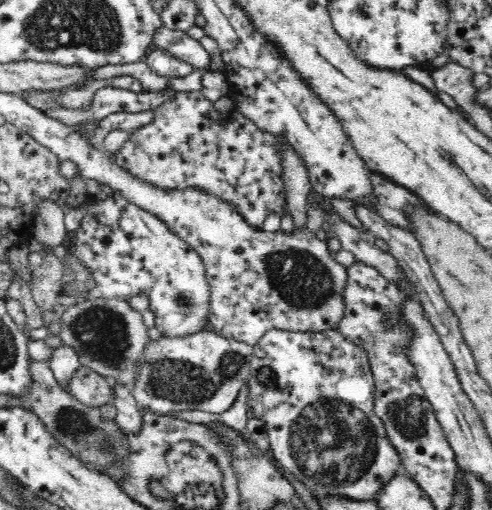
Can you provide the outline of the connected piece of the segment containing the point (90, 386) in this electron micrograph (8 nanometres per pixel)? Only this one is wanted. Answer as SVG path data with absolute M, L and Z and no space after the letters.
M82 365L68 379L66 391L81 404L94 408L113 401L113 392L108 379Z

